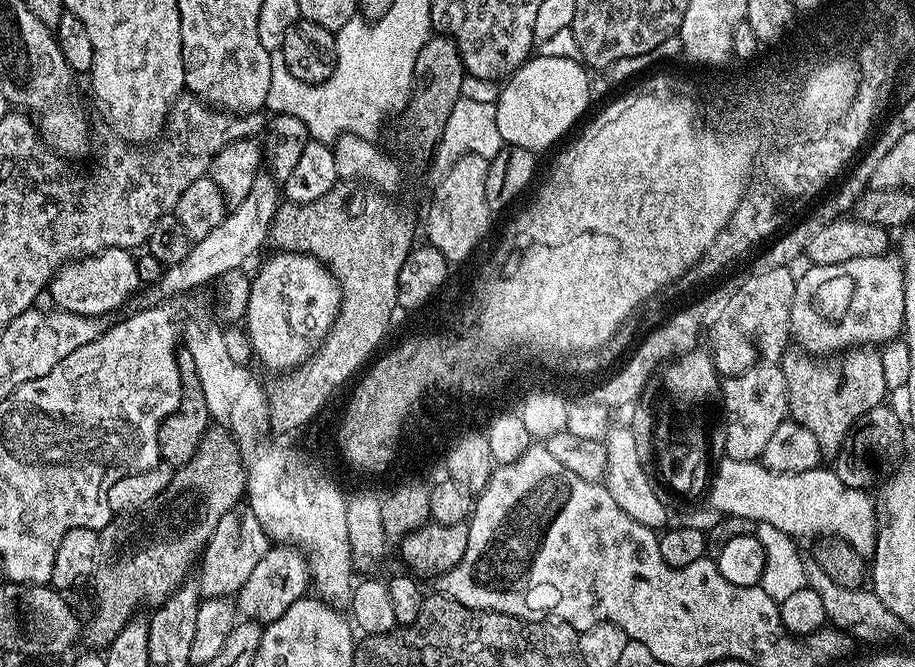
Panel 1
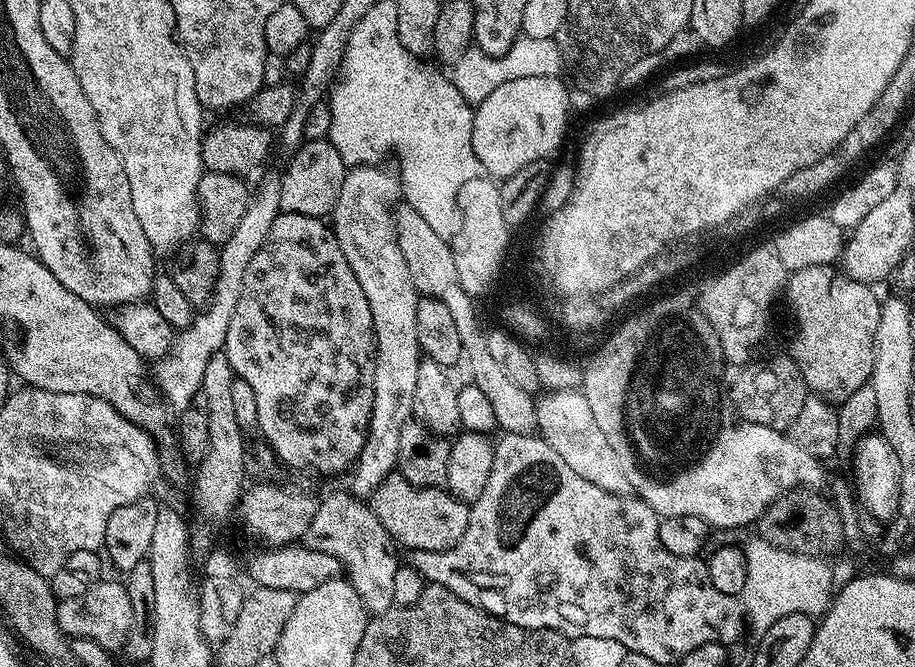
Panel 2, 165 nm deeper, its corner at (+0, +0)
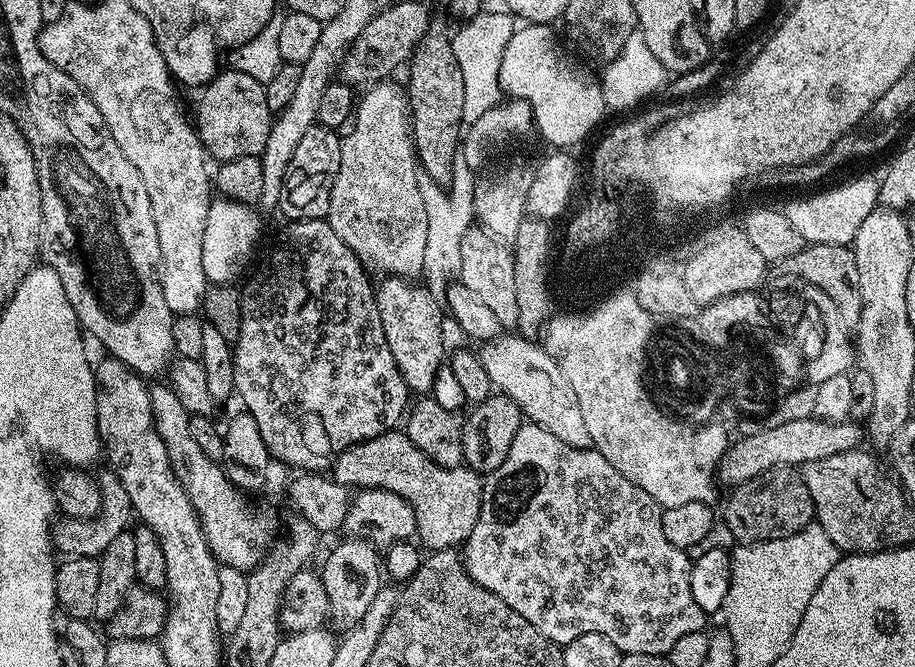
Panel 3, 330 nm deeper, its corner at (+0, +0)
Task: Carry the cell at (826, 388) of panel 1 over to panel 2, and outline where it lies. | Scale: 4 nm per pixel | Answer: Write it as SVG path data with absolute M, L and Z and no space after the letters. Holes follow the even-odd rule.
M830 264L806 266L806 270L798 270L788 277L786 296L795 304L790 316L796 319L796 337L792 340L790 355L809 389L825 400L839 402L850 398L854 390L862 390L862 386L871 381L882 307L881 297L876 297L872 288L875 287L871 283L856 280L839 267Z

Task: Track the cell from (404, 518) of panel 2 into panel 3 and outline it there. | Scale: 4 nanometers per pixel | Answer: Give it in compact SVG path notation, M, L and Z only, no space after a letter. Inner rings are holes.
M400 430L384 432L350 446L333 459L330 475L350 490L381 488L404 498L414 510L419 543L434 552L459 549L470 538L470 530L474 530L474 522L478 522L478 510L482 510L481 473L467 466L438 466Z

